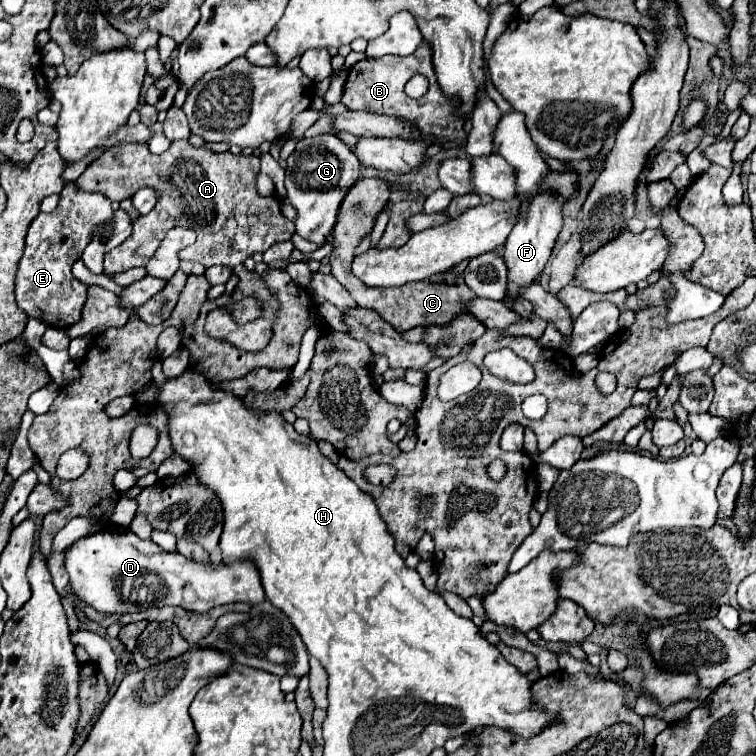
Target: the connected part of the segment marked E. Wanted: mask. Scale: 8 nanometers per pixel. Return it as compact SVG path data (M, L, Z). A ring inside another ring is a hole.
M74 181L64 186L59 205L53 212L39 212L35 216L25 236L25 252L15 278L17 304L29 318L37 318L53 328L63 330L79 322L89 286L79 282L71 274L71 268L81 258L85 246L91 242L95 226L111 218L111 202L101 192L79 190Z

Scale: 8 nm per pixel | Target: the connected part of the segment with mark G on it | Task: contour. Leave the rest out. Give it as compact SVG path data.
M319 134L297 142L295 152L287 158L285 188L287 188L287 200L297 208L299 214L294 222L299 236L319 246L325 244L329 232L333 230L335 216L339 212L343 196L361 174L359 168L361 164L357 156L351 152L351 148L333 134Z

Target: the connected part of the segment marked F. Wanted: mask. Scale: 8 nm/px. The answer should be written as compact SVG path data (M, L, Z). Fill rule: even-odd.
M541 194L529 202L527 212L521 212L519 222L515 224L515 228L511 230L507 242L505 242L505 250L503 250L503 260L507 264L507 292L505 292L505 300L515 300L521 296L523 288L531 286L533 282L537 282L537 278L541 276L557 234L561 232L563 226L563 218L561 218L561 198L557 198L555 194Z

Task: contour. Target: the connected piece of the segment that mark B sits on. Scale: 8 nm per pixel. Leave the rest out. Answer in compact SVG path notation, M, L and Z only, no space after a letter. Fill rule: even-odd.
M423 42L411 56L383 56L383 58L365 58L357 62L347 76L345 88L343 88L343 98L341 104L345 104L349 110L365 110L365 112L375 112L375 114L385 114L393 118L403 118L411 126L419 128L419 132L429 138L437 140L437 144L445 150L455 148L465 144L465 130L463 130L463 120L457 118L455 114L455 104L449 102L433 72L431 64L431 48L427 42ZM423 74L429 80L429 92L421 96L419 100L413 100L405 94L405 84L411 76Z

